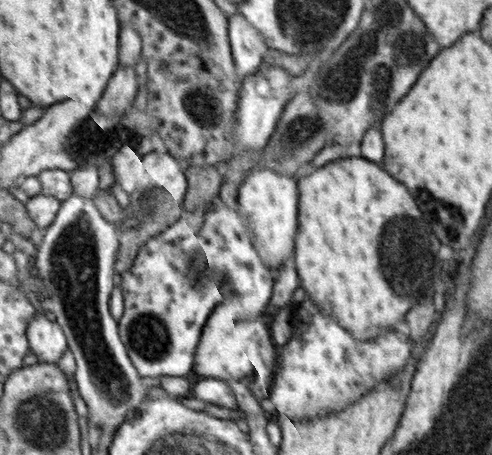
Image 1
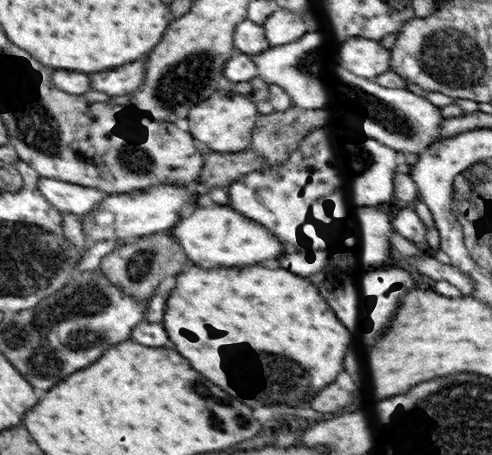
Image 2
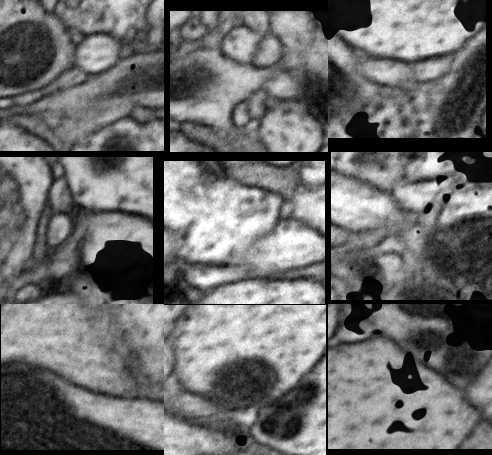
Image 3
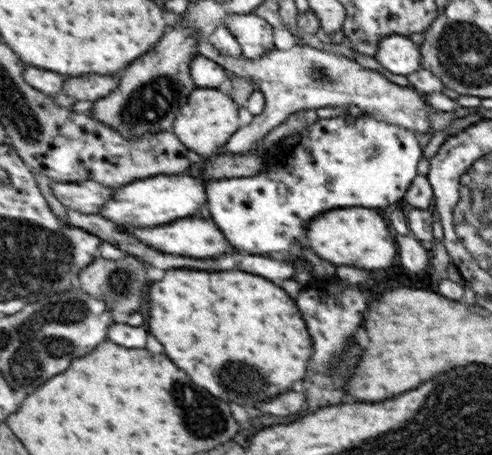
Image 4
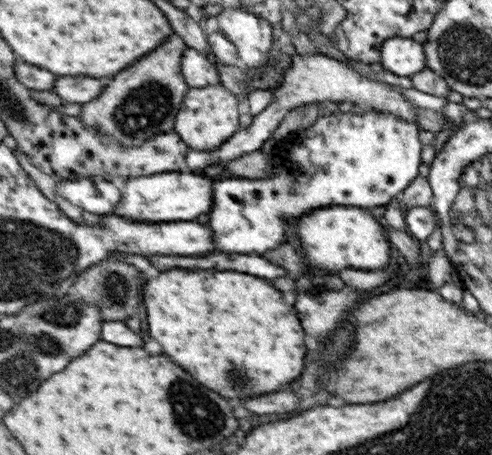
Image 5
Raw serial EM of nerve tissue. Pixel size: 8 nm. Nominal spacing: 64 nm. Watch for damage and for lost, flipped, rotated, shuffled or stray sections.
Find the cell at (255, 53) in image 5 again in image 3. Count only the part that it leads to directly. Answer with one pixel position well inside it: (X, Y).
(240, 44)

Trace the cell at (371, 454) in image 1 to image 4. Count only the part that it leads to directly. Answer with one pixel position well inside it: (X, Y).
(413, 334)

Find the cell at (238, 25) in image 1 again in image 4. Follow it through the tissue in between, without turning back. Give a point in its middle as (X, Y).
(89, 198)

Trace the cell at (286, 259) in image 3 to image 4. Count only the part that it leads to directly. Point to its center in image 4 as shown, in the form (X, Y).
(196, 237)

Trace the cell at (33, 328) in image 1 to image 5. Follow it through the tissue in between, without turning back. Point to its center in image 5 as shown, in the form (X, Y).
(402, 57)

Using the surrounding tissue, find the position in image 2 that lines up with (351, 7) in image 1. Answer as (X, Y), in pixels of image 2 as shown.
(14, 298)

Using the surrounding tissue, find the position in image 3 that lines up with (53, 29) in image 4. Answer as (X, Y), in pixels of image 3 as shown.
(431, 15)

